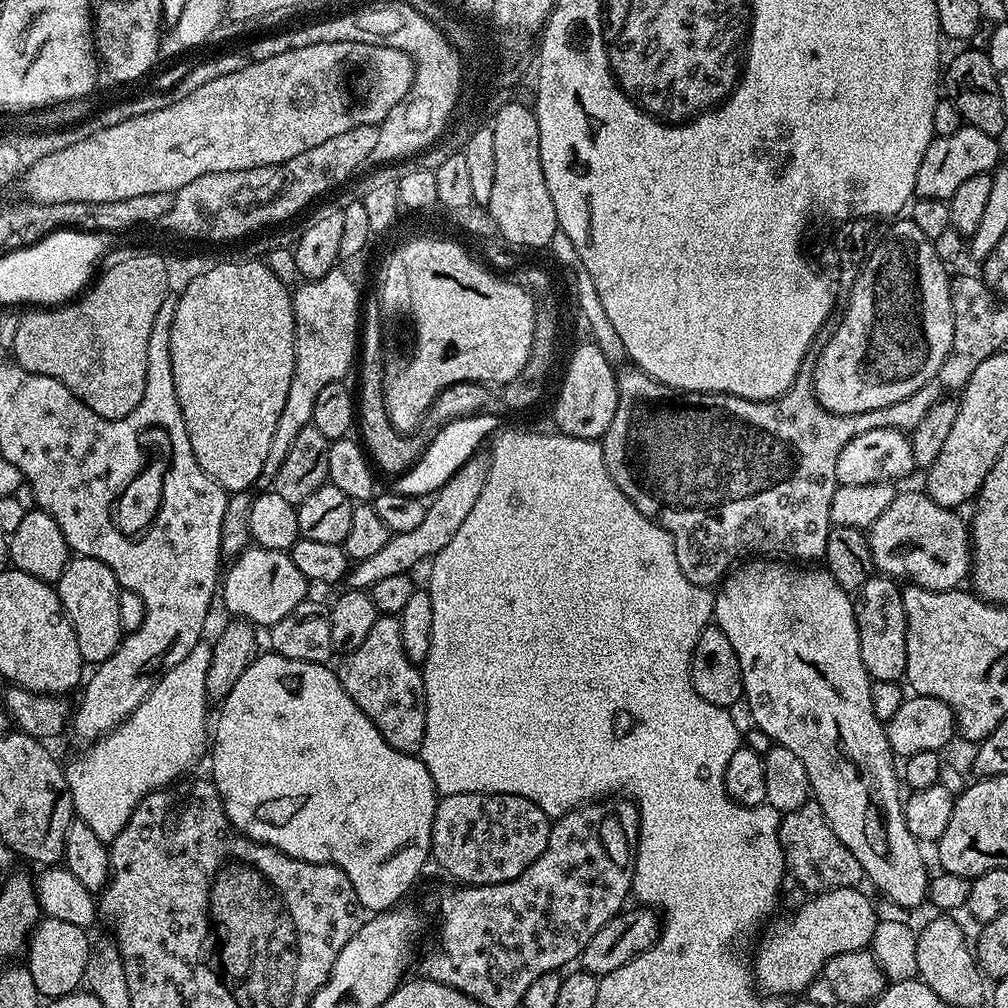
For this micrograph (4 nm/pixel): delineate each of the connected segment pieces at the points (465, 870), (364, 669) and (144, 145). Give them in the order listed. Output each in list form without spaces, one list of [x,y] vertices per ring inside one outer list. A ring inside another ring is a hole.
[[[501,792],[440,796],[432,827],[431,859],[464,886],[501,884],[522,874],[546,850],[550,817],[534,802]]]
[[[392,614],[377,615],[374,627],[358,650],[347,653],[338,667],[342,690],[354,698],[354,706],[378,726],[382,738],[394,750],[419,753],[426,734],[424,673],[406,658],[402,647],[402,626]]]
[[[321,42],[314,46],[299,47],[298,50],[287,50],[284,54],[275,55],[274,58],[266,58],[264,61],[253,60],[244,68],[235,70],[232,74],[216,78],[198,85],[192,91],[185,92],[180,101],[166,106],[162,110],[154,110],[153,113],[138,114],[136,117],[127,118],[117,125],[106,126],[96,131],[89,131],[89,136],[81,135],[73,145],[58,150],[54,154],[47,154],[34,162],[22,176],[24,192],[29,201],[37,204],[58,203],[110,203],[120,202],[122,199],[135,198],[138,195],[158,194],[166,192],[175,194],[186,182],[194,182],[194,178],[202,178],[202,174],[214,174],[215,172],[229,172],[230,170],[250,170],[262,166],[274,166],[286,162],[290,158],[298,158],[306,150],[314,150],[314,146],[322,146],[322,142],[330,142],[330,138],[338,134],[346,134],[346,130],[354,130],[355,127],[380,125],[381,122],[408,97],[412,84],[416,80],[416,64],[407,53],[400,49],[394,49],[387,44],[367,44],[366,42]]]

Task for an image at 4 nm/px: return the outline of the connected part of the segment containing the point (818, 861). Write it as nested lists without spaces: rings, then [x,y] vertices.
[[[815,802],[798,806],[796,810],[783,813],[778,820],[780,845],[784,855],[784,867],[808,891],[808,894],[819,894],[838,890],[839,888],[854,888],[865,879],[862,866],[846,846],[830,830],[830,822],[826,822],[826,814],[822,814]]]

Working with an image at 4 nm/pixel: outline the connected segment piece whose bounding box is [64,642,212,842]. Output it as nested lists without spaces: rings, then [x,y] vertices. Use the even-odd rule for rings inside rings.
[[[201,642],[178,662],[174,673],[176,681],[172,684],[172,693],[164,692],[168,688],[167,679],[156,683],[156,688],[150,690],[150,694],[137,708],[125,718],[118,727],[107,732],[87,745],[88,748],[81,756],[73,758],[64,768],[64,777],[68,783],[68,789],[72,795],[72,806],[75,815],[98,838],[110,842],[126,826],[130,814],[151,792],[164,790],[171,780],[176,780],[200,755],[205,755],[210,744],[210,716],[208,720],[207,704],[210,697],[206,690],[206,674],[210,670],[210,658],[212,657],[212,645]]]

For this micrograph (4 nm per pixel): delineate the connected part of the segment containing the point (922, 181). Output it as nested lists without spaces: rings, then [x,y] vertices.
[[[969,124],[954,130],[954,134],[933,135],[930,146],[926,146],[926,154],[922,154],[922,162],[918,166],[915,195],[919,198],[951,200],[954,190],[958,190],[958,186],[966,182],[966,178],[974,178],[983,172],[991,173],[1001,163],[1000,143],[997,137],[985,134]]]

